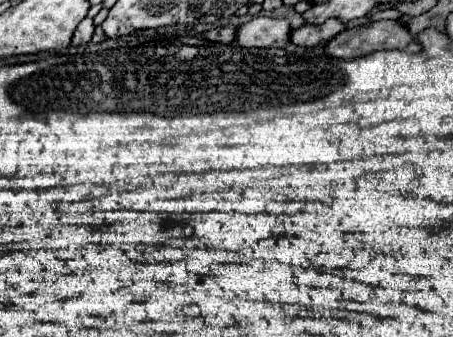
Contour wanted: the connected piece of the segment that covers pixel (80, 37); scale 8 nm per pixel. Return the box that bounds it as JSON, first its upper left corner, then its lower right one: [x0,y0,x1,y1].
[71,18,95,46]

